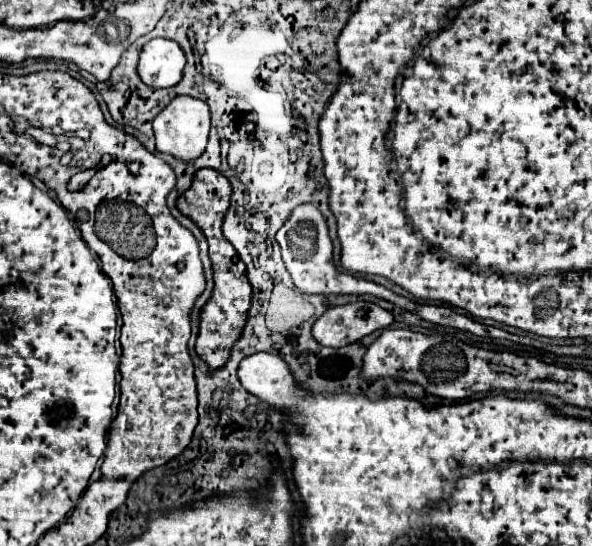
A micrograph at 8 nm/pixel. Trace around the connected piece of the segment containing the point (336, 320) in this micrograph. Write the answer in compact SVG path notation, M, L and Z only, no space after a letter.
M373 302L335 306L329 308L321 318L317 318L317 322L313 324L313 338L321 346L341 348L345 344L361 340L375 330L389 328L391 322L391 312Z

